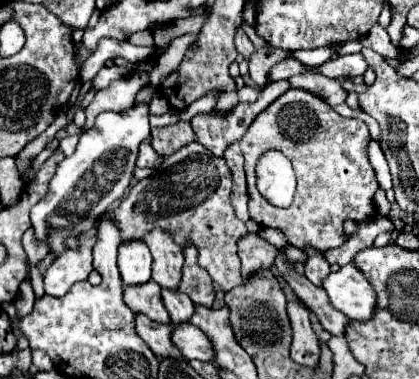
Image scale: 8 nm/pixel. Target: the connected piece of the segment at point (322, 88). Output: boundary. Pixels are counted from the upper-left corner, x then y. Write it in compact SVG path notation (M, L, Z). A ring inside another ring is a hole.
M308 70L308 74L298 74L296 78L290 78L288 80L292 88L302 88L302 90L308 90L312 94L318 94L322 98L326 98L330 102L330 106L342 114L342 116L348 116L348 118L360 118L364 120L368 126L370 126L370 134L374 140L380 140L380 128L376 124L376 120L372 120L368 114L364 112L354 112L348 104L346 104L346 90L342 88L340 80L334 80L334 78L328 78L324 74L316 74L316 70Z

